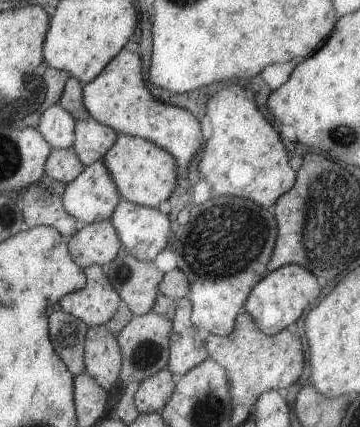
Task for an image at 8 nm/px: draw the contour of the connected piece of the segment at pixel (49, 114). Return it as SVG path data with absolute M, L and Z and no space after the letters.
M54 103L40 115L37 129L51 148L67 149L73 146L75 122L69 112Z

